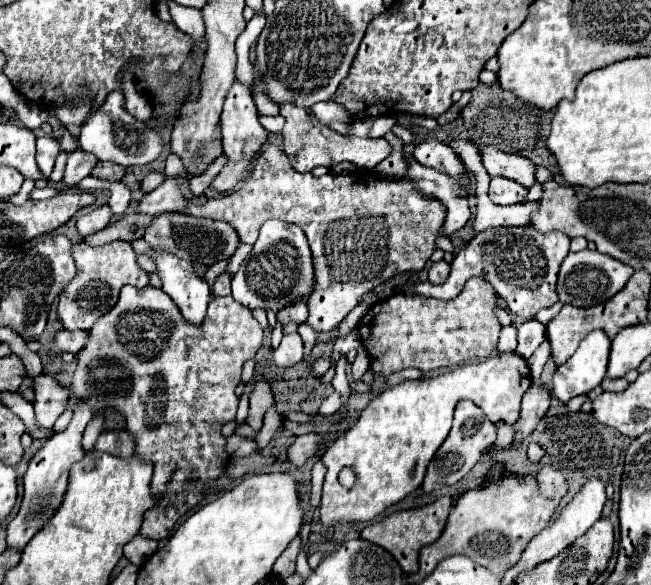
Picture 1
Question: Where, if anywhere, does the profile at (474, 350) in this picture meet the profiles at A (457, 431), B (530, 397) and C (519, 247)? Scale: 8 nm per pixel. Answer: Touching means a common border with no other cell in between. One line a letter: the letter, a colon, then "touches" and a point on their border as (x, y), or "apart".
A: apart
B: apart
C: touches (458, 294)

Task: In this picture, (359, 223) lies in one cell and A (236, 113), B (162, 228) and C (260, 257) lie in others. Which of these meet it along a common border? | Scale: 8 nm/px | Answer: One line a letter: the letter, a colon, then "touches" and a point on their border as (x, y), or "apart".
A: touches (247, 172)
B: touches (215, 219)
C: touches (307, 242)

